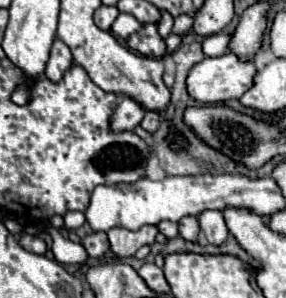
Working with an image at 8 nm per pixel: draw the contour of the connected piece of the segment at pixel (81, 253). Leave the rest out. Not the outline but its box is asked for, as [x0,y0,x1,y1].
[36,222,86,263]

